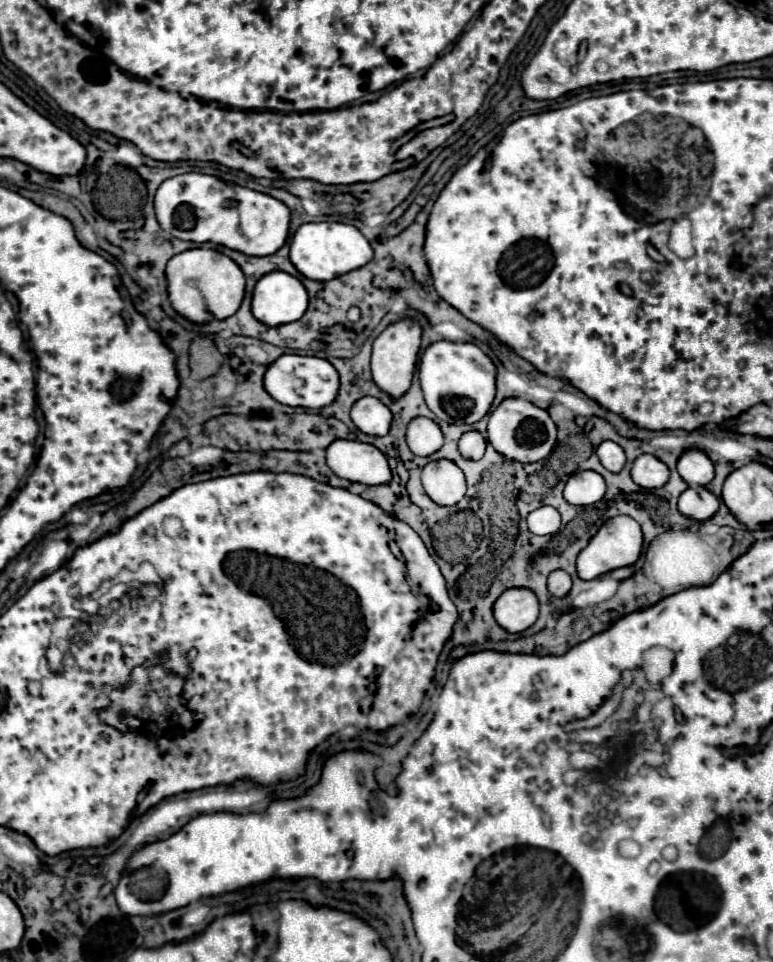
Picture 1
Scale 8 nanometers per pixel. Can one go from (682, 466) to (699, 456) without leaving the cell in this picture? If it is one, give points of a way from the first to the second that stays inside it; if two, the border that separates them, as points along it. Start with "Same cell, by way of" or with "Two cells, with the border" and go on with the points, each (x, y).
Same cell, by way of (689, 456)

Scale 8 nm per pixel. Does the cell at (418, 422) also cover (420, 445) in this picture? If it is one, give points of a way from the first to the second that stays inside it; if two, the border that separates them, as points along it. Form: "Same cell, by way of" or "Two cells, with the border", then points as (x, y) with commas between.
Same cell, by way of (422, 432)

